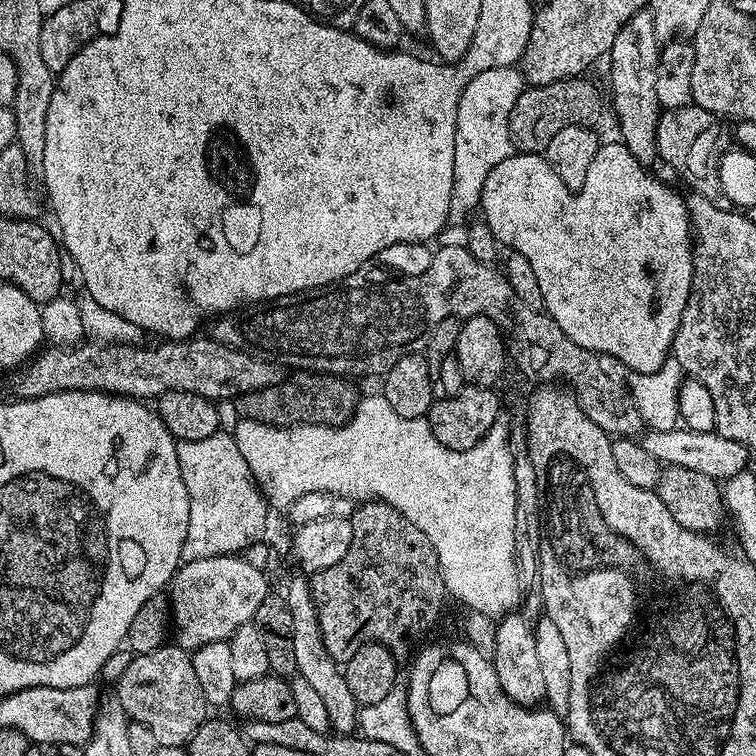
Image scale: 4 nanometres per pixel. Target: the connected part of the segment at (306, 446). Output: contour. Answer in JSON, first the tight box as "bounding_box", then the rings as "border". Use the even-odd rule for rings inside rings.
{"bounding_box":[234,394,522,618],"border":[[[376,394],[365,395],[356,407],[355,416],[342,428],[328,428],[324,424],[295,424],[293,428],[275,428],[240,418],[234,435],[238,450],[242,450],[242,458],[246,458],[246,466],[250,466],[250,474],[254,474],[256,483],[260,485],[260,493],[273,509],[280,510],[289,508],[294,498],[302,498],[302,494],[311,492],[342,494],[342,498],[363,502],[364,480],[356,480],[356,448],[364,452],[364,436],[368,436],[368,440],[372,440],[372,444],[368,444],[372,452],[380,452],[380,456],[388,452],[388,496],[380,500],[394,506],[394,510],[414,522],[414,526],[418,526],[418,530],[430,538],[430,546],[434,546],[434,554],[438,554],[445,593],[451,599],[453,596],[461,600],[465,609],[499,618],[515,613],[522,604],[514,550],[514,457],[510,424],[506,420],[496,420],[475,446],[459,452],[442,446],[442,442],[434,438],[427,419],[402,418],[402,414],[397,414],[390,402],[386,402],[383,394]]]}

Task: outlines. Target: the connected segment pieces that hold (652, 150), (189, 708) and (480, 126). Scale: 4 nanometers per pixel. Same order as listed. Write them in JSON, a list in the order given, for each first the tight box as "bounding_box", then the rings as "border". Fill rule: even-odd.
[{"bounding_box":[610,11,662,166],"border":[[[651,11],[634,14],[618,30],[610,53],[612,60],[612,108],[620,119],[619,139],[645,166],[657,163],[656,127],[660,121],[661,106],[658,93],[654,91],[654,81],[658,79],[660,50],[662,41],[654,34],[654,18]]]},{"bounding_box":[114,642,210,746],"border":[[[172,642],[158,650],[136,654],[114,689],[115,699],[120,701],[129,721],[146,726],[158,743],[166,746],[187,745],[198,726],[210,716],[210,705],[202,694],[202,686],[198,686],[191,655]]]},{"bounding_box":[448,67,526,222],"border":[[[519,67],[495,68],[482,70],[482,74],[471,77],[468,85],[458,92],[458,122],[454,134],[454,186],[450,198],[448,219],[452,222],[467,221],[468,212],[476,212],[480,203],[482,186],[486,186],[486,178],[490,178],[490,170],[498,166],[498,162],[506,162],[506,158],[514,155],[512,139],[510,138],[510,110],[514,110],[514,102],[524,92],[526,81]]]}]

